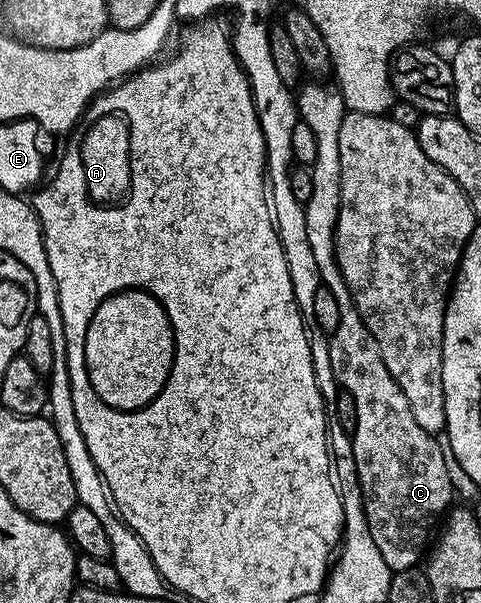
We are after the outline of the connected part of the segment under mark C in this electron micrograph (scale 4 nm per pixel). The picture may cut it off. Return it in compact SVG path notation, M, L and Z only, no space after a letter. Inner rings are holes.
M327 84L311 85L315 86L304 85L297 94L298 117L313 128L313 140L317 140L317 160L309 167L313 176L313 193L303 211L305 236L317 260L320 283L333 292L341 312L341 320L337 320L337 328L329 335L327 343L329 364L333 364L336 382L352 394L356 404L357 426L351 435L351 443L353 456L357 460L357 476L369 533L373 535L377 549L391 571L409 570L418 567L424 557L428 545L427 530L434 531L441 515L452 505L453 487L447 454L440 439L417 424L413 411L409 409L409 400L405 400L405 392L401 392L401 388L397 388L397 380L389 376L389 368L385 368L385 360L381 360L381 348L377 348L373 332L365 328L365 320L357 312L353 296L341 276L335 255L335 229L341 204L339 137L345 107L337 91L323 86Z

